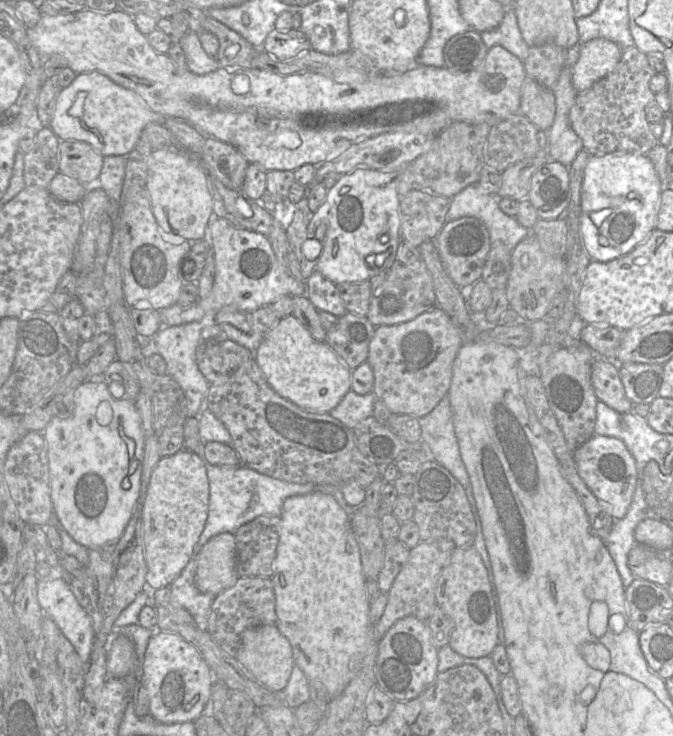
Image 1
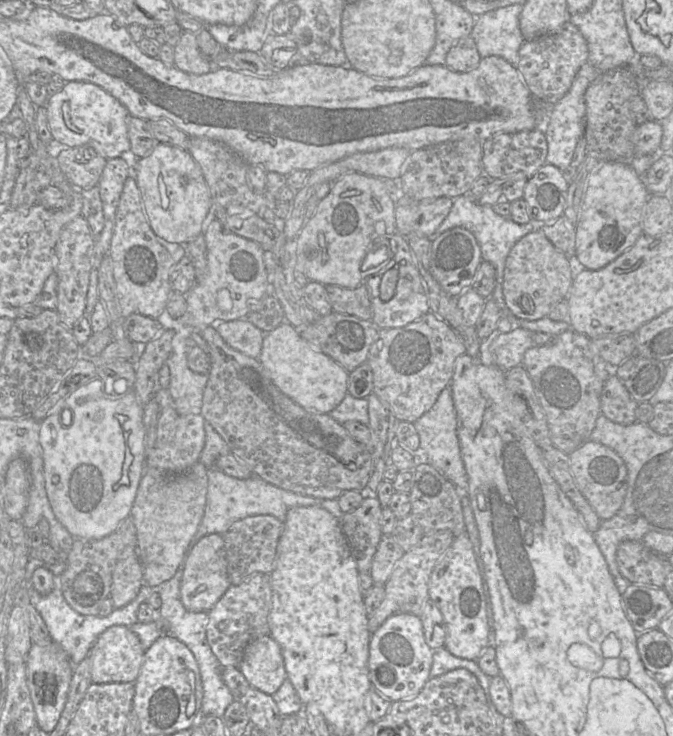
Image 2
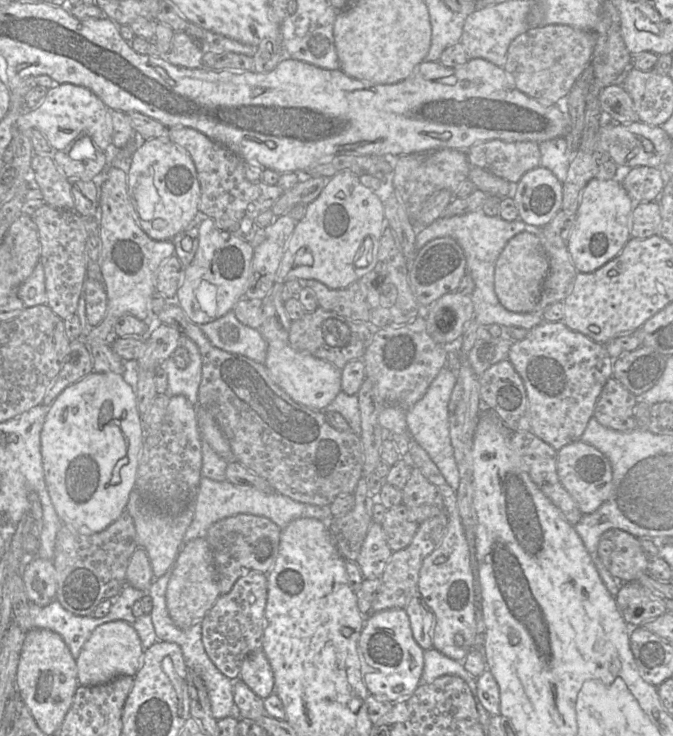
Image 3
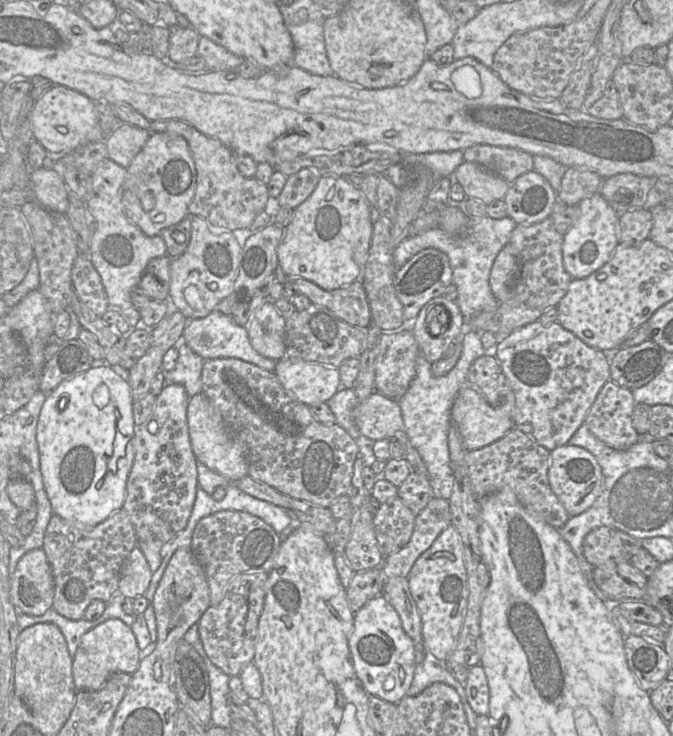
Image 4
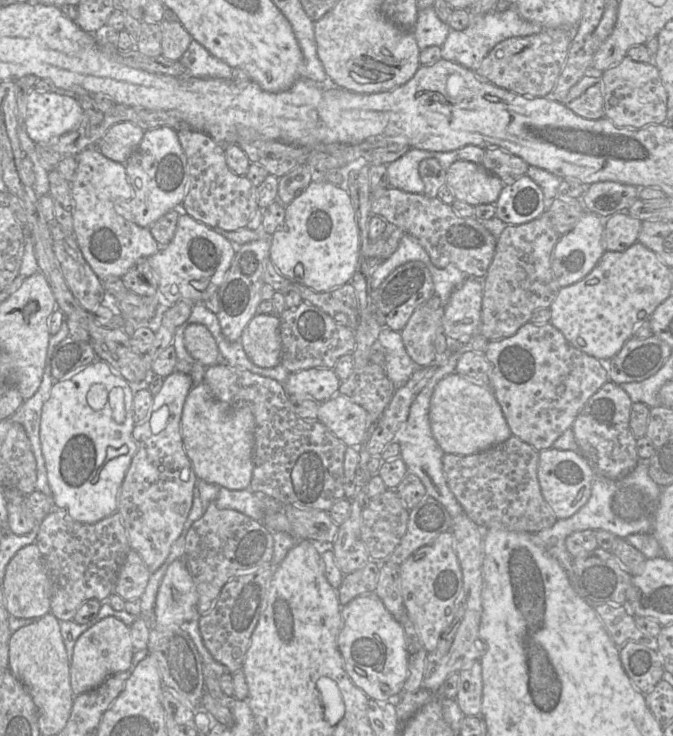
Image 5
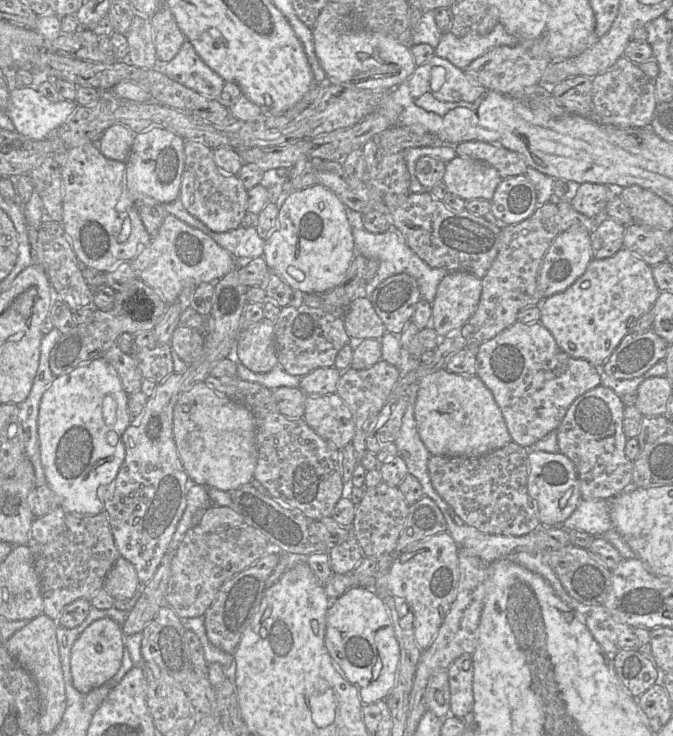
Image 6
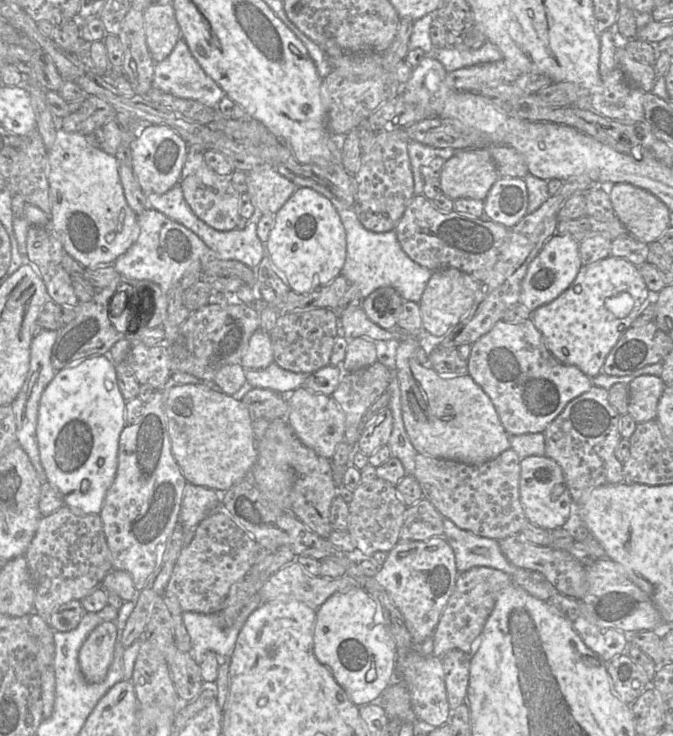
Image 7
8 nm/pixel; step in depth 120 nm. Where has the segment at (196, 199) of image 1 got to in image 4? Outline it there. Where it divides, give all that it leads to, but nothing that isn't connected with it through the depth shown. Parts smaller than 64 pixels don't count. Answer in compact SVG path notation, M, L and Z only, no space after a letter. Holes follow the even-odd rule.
M152 132L138 154L126 168L122 205L128 219L146 236L157 236L161 230L179 223L188 215L188 206L196 189L196 167L186 140L169 132Z

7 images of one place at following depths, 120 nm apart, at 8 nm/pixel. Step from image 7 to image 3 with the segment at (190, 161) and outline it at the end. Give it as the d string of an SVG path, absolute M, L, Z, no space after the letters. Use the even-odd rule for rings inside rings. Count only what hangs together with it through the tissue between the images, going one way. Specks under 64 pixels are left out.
M169 127L168 139L184 149L192 158L200 184L198 209L213 219L217 228L222 231L232 230L243 218L255 219L260 213L271 209L284 192L276 184L249 181L245 177L245 162L242 158L193 128Z

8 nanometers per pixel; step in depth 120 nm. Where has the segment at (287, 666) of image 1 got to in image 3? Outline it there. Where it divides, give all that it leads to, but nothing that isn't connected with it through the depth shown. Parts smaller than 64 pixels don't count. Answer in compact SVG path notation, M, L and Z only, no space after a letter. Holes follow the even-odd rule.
M262 649L252 652L243 660L239 679L263 699L274 691L273 671Z

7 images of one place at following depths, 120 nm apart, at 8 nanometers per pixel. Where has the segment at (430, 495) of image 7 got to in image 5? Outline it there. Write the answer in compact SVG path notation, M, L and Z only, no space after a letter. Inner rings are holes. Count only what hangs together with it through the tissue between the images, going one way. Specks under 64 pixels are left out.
M516 436L479 453L444 454L442 458L447 485L473 522L482 529L499 528L522 533L545 530L558 520L541 493L538 464L539 451Z

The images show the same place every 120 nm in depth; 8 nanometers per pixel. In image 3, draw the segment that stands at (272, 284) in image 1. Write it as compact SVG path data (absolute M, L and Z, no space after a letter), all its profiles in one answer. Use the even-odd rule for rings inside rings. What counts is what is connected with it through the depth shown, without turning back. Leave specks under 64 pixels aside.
M203 219L198 227L198 247L192 262L185 267L175 302L195 324L211 322L231 311L250 285L252 245L217 228L213 219Z

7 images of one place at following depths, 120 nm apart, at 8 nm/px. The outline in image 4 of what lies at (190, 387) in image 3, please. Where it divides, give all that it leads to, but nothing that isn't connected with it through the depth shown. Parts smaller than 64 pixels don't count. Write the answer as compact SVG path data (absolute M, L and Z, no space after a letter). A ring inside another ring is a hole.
M184 341L173 347L178 348L179 356L176 366L172 370L160 370L165 376L163 387L181 384L190 398L202 391L201 375L204 360L193 352Z

